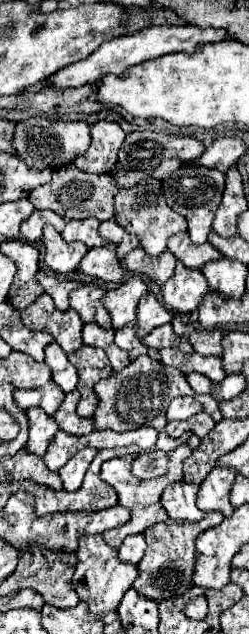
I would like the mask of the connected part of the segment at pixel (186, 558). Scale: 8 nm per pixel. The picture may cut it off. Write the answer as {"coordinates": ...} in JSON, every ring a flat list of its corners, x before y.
{"coordinates":[[210,512,200,522,168,518,166,522,150,526,150,530,144,532,148,548,146,548,144,558,138,562,138,578,134,580,132,588,136,588,138,594,142,594,146,598,152,598,152,600,172,598,172,596,178,596,178,594,184,594,186,590,190,590,194,586,194,582,192,582,194,556,196,556,194,542,196,542,200,532,218,526,222,520,224,520,222,514]]}

